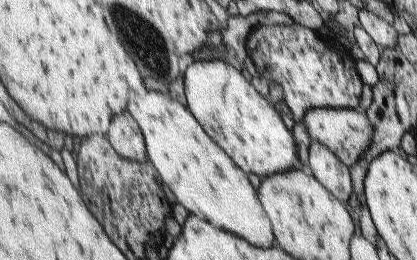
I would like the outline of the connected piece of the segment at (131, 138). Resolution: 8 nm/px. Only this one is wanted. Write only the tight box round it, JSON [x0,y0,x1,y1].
[106,111,148,163]

